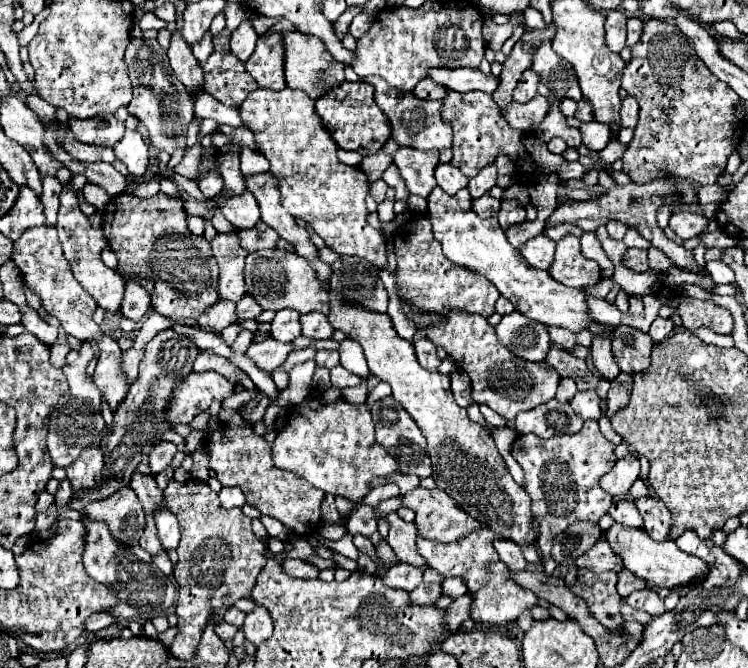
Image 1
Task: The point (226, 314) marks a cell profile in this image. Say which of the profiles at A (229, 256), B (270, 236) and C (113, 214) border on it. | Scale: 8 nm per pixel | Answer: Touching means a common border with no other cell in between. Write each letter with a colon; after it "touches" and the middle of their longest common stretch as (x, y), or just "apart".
A: touches (228, 300)
B: apart
C: touches (207, 310)

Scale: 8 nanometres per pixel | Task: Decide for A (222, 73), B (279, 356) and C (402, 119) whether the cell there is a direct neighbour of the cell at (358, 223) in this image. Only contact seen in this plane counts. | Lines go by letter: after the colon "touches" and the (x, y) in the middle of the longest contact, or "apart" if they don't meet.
A: touches (247, 96)
B: apart
C: apart

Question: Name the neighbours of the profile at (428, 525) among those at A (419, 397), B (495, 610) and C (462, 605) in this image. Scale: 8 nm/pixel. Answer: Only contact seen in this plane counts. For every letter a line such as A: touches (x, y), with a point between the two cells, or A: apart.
A: touches (460, 506)
B: touches (453, 540)
C: apart

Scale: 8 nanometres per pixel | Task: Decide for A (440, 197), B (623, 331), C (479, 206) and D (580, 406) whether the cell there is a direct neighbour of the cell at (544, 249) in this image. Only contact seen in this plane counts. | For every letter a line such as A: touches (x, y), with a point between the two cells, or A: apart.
A: touches (530, 264)
B: apart
C: apart
D: apart

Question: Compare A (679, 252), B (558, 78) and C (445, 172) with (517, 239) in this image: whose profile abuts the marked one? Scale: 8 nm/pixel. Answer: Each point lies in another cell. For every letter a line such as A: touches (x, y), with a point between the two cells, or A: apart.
A: touches (546, 219)
B: apart
C: apart

